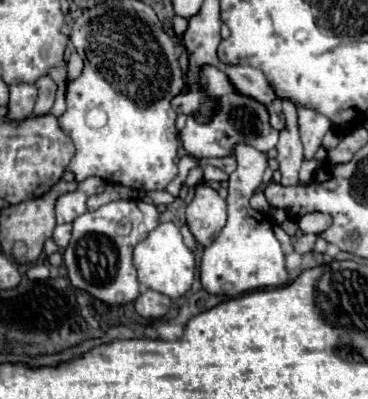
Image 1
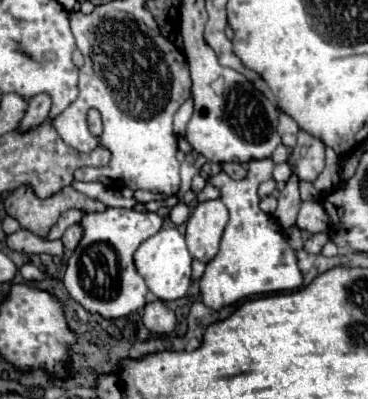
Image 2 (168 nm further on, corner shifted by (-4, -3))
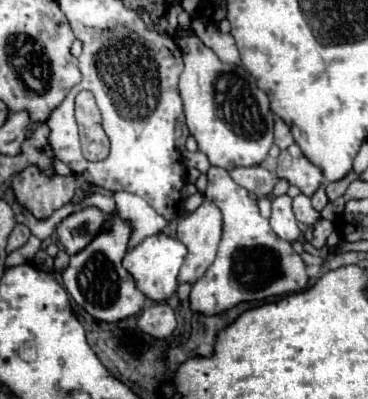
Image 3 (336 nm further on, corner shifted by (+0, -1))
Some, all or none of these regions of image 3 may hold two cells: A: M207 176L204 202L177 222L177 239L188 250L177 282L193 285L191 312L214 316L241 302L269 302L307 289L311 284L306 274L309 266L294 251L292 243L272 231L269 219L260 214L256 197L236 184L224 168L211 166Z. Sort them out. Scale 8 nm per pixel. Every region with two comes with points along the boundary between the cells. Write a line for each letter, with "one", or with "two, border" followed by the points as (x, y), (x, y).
A: two, border (205, 200), (209, 199), (218, 208), (222, 217), (222, 229), (213, 262), (193, 285)

